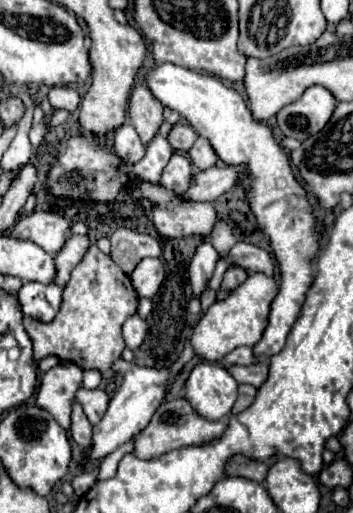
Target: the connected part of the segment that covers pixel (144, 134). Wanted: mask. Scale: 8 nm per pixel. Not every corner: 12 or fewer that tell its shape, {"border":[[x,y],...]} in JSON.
{"border":[[136,84],[130,122],[148,144],[162,124],[162,104]]}

